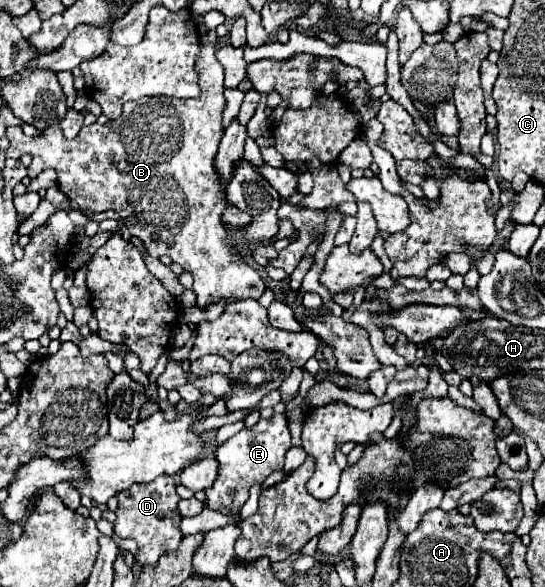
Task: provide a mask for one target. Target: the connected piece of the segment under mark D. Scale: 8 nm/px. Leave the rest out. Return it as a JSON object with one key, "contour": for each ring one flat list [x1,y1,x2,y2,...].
{"contour":[[161,474,149,484,137,484,129,490,123,490,117,494,119,506,117,506,117,520,113,522,115,534,119,538,131,538,137,542,137,554,135,564,139,566,153,566,153,562,159,560,169,550,177,550,183,534,179,530,181,516,177,510,177,502,181,500,175,492,175,480,169,474]]}

